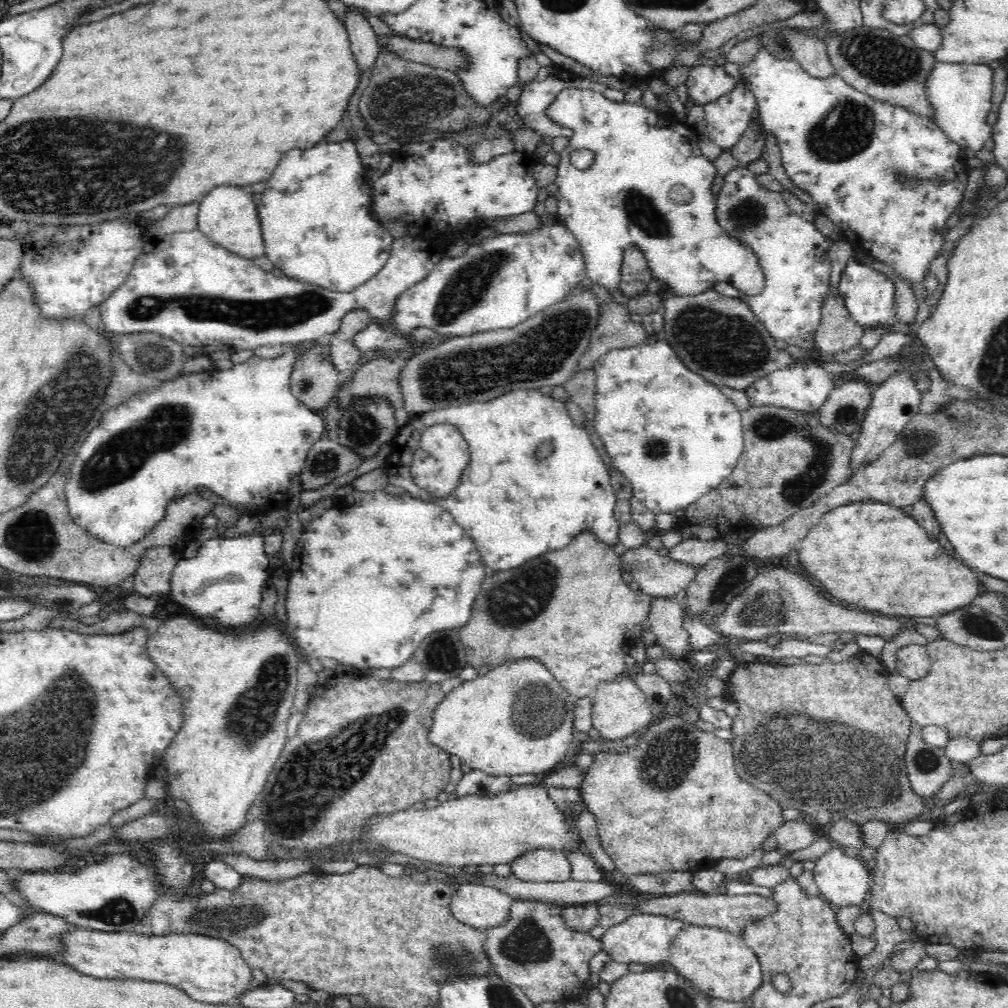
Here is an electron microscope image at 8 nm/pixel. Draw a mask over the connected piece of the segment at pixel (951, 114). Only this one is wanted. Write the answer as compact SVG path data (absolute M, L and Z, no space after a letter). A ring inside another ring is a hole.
M943 63L933 64L925 82L925 91L932 107L931 119L958 146L980 152L992 138L992 126L986 118L992 106L994 90L993 69L985 64Z

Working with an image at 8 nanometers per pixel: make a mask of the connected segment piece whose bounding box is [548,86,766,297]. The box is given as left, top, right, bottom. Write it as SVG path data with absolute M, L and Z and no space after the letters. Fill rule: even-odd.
M570 86L553 100L548 115L556 124L568 127L571 131L569 145L560 150L555 180L558 192L554 197L558 201L558 218L580 243L590 280L620 297L620 271L625 248L636 245L645 253L652 277L662 281L672 295L694 296L714 288L717 282L728 282L750 296L763 291L766 277L754 248L730 238L718 225L717 199L712 194L716 167L702 155L698 147L700 135L688 124L672 114L654 111L642 102L620 104L599 92ZM578 149L594 152L594 164L590 168L579 170L571 163L571 152ZM674 186L684 186L692 198L680 204L672 198Z

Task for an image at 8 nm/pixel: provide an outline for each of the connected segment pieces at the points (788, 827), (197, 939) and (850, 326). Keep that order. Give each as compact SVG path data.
M808 819L785 822L773 834L776 837L778 846L785 852L808 848L816 839L816 834L812 831Z
M92 929L70 930L62 936L65 952L60 955L62 962L68 967L82 972L84 975L99 979L134 979L154 983L168 983L182 989L194 1001L212 1004L232 1003L242 994L246 994L252 987L250 980L253 968L244 960L238 948L227 940L201 934L172 933L171 935L144 935L132 932L102 932Z
M826 294L822 304L821 322L815 335L815 348L821 356L834 356L838 352L850 350L860 344L864 330L849 315L844 301L837 294L836 297Z

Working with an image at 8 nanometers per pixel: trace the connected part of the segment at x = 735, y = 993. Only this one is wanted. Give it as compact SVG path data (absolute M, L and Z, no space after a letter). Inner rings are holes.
M686 925L674 938L668 960L676 972L708 997L740 1002L757 990L763 974L757 955L740 935L721 928Z

